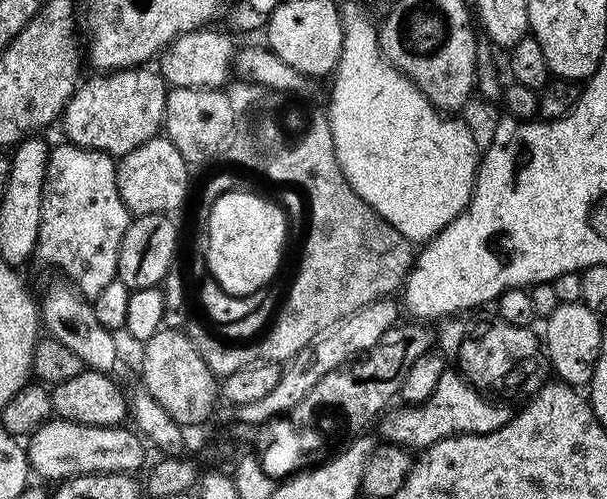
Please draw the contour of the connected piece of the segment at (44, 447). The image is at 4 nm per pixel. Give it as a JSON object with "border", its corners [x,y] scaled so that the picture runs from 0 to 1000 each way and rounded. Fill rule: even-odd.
{"border":[[[82,840],[44,884],[46,924],[56,950],[99,968],[143,948],[224,950],[239,924],[241,886],[217,858],[199,852],[132,852],[122,844]]]}

